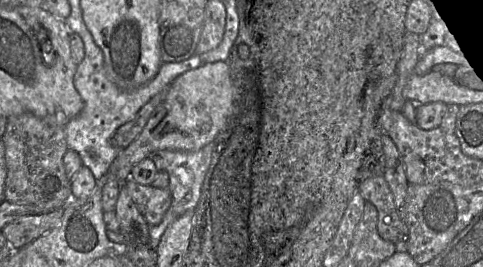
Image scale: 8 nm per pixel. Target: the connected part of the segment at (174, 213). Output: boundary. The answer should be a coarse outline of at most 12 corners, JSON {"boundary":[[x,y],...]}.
{"boundary":[[215,149],[160,150],[149,157],[169,176],[171,205],[150,226],[156,247],[167,227],[194,210]]}

